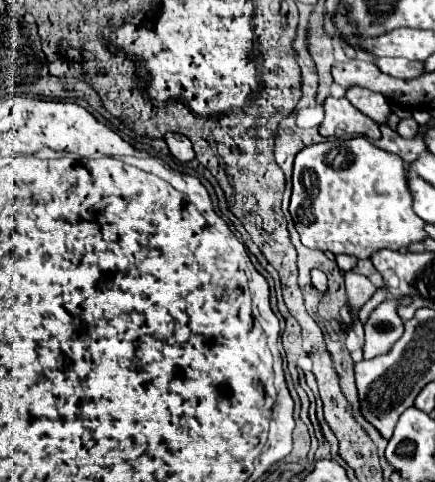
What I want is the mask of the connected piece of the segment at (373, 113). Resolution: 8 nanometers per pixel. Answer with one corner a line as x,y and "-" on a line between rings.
349,88
345,98
357,108
361,110
365,116
369,116
371,120
375,120
377,124
387,124
389,116
393,114
387,98
383,94
377,94
377,92
369,92
365,88

